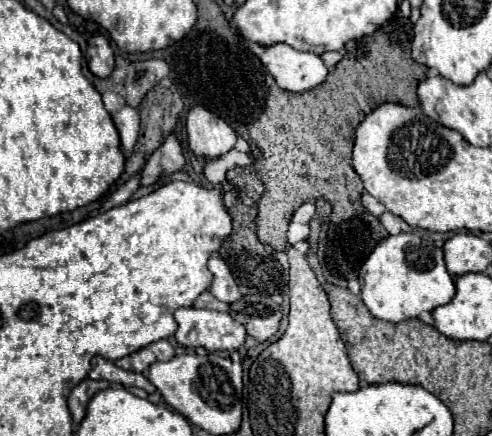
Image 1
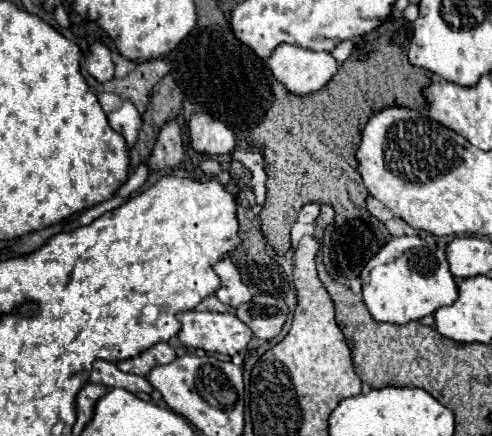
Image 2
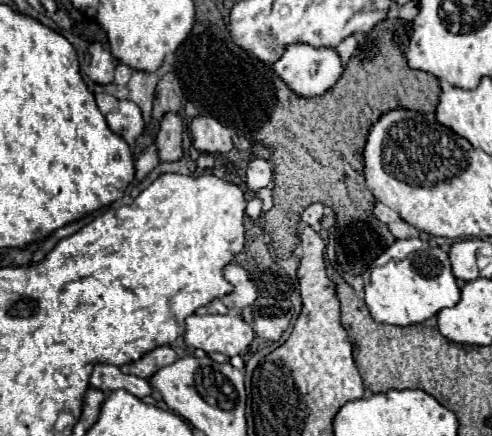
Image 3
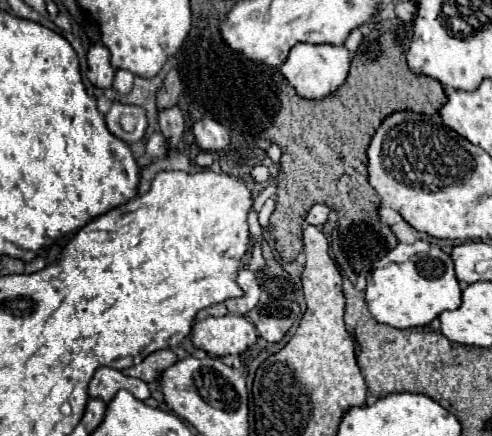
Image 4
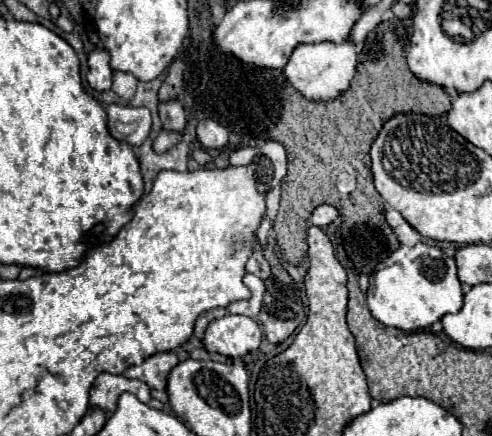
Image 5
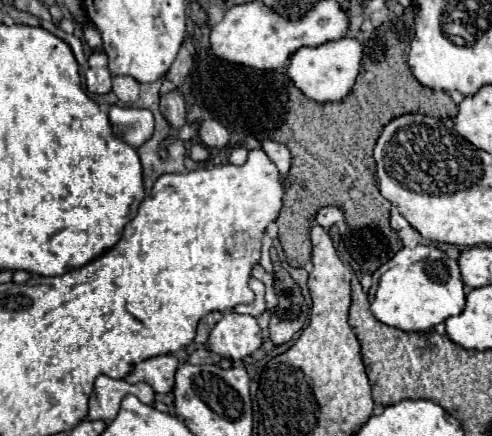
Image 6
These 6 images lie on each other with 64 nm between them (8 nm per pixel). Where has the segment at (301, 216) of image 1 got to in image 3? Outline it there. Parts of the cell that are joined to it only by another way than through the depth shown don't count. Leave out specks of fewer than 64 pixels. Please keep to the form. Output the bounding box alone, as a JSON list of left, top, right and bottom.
[302,204,324,226]

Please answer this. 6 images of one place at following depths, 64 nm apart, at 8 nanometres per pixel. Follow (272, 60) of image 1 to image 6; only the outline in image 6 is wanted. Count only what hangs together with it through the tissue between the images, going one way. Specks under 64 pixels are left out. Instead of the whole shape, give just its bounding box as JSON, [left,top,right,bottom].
[288,36,362,102]

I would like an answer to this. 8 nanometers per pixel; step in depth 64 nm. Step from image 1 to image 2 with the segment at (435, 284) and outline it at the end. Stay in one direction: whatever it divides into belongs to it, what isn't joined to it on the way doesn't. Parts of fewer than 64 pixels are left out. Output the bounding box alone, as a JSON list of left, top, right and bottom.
[362,236,458,324]

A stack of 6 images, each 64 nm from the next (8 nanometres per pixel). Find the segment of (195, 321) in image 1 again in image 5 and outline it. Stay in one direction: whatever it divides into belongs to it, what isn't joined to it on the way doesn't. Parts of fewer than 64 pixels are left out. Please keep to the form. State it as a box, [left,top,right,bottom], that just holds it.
[204,314,262,358]

